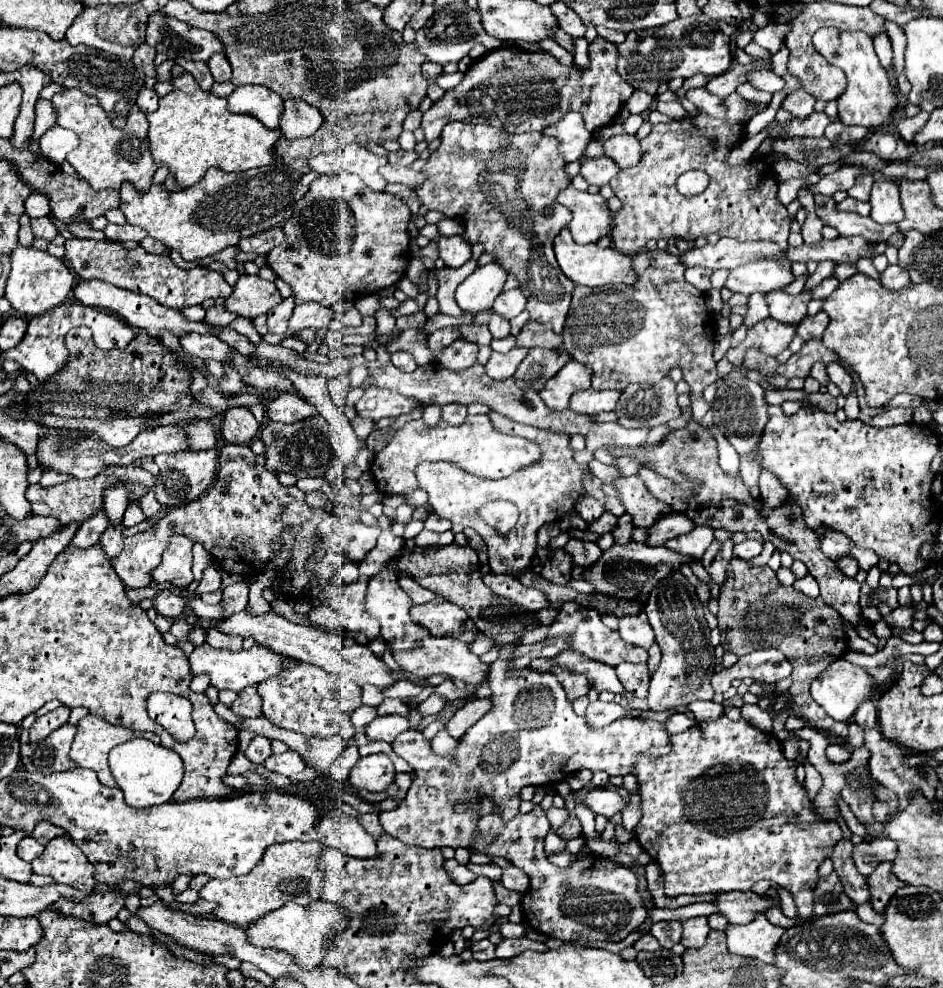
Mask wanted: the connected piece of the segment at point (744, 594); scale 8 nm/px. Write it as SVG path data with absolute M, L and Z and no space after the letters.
M733 557L727 567L727 579L721 585L719 593L719 629L721 629L721 645L725 651L733 651L735 655L751 653L759 647L775 647L783 651L793 663L793 689L791 689L791 713L807 719L809 727L845 739L847 723L833 721L823 707L819 707L811 695L811 681L825 671L833 663L833 659L843 657L847 651L847 635L841 625L839 613L823 603L821 599L805 599L801 591L793 587L783 587L777 581L775 571L769 565L755 567L749 561Z

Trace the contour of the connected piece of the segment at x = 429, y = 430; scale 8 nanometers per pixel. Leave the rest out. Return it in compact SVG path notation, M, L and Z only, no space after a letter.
M469 415L467 421L459 427L451 427L445 421L441 421L437 427L429 427L425 425L423 419L419 419L419 421L409 421L393 437L393 441L375 455L371 471L375 475L381 493L407 495L417 489L415 467L423 461L439 461L439 459L447 459L451 463L455 461L467 473L487 479L499 479L537 463L541 459L541 449L531 439L499 433L493 427L489 415Z

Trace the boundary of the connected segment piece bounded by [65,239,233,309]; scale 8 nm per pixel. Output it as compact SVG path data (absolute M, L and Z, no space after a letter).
M67 239L65 241L65 257L69 259L75 275L79 279L101 279L115 287L149 295L157 303L173 309L183 309L191 305L201 305L205 299L227 299L231 295L231 287L223 279L219 271L211 271L207 267L195 269L179 269L169 255L153 255L145 249L125 249L115 241L93 241L93 239Z

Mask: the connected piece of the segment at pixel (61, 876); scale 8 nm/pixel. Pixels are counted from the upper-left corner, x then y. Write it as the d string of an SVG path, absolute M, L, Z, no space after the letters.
M69 835L51 839L43 855L31 863L31 871L37 875L49 875L55 883L65 883L79 891L91 891L95 887L93 867L87 855L71 843Z

